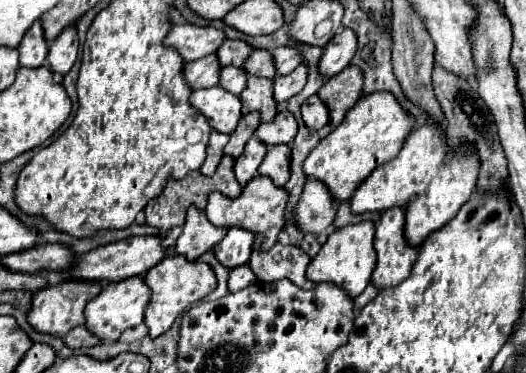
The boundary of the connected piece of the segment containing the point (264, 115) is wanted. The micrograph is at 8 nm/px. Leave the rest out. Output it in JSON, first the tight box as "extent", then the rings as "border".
{"extent":[239,76,277,122],"border":[[[249,76],[247,88],[239,94],[239,98],[243,102],[243,114],[259,110],[261,122],[269,122],[277,114],[277,102],[273,100],[273,80]]]}

